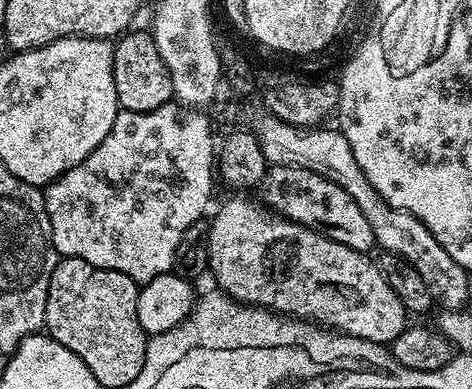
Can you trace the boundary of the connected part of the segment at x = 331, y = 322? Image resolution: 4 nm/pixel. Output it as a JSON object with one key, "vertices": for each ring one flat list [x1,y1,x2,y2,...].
{"vertices":[[236,192,231,195,220,207,211,215,208,222,208,270,210,274,216,277,216,282,221,291,227,294,235,302,242,302,245,306,262,306,266,310,274,310,281,316,289,318,303,318,305,322,314,322,318,326,331,328,333,331,348,334,351,338,361,338,367,342,377,344,391,344,391,342,399,336,400,333,409,325,410,314,402,300,394,292,394,288,387,282,386,276,375,261,368,259,369,255,363,250,355,250,354,248,346,248,346,244,338,244,338,240,330,240,326,236,322,236,318,232,314,232,310,228,306,228,300,222,292,222,288,218,284,218,281,214,275,213,268,209,267,206,261,204,255,197,245,196,243,193]]}

